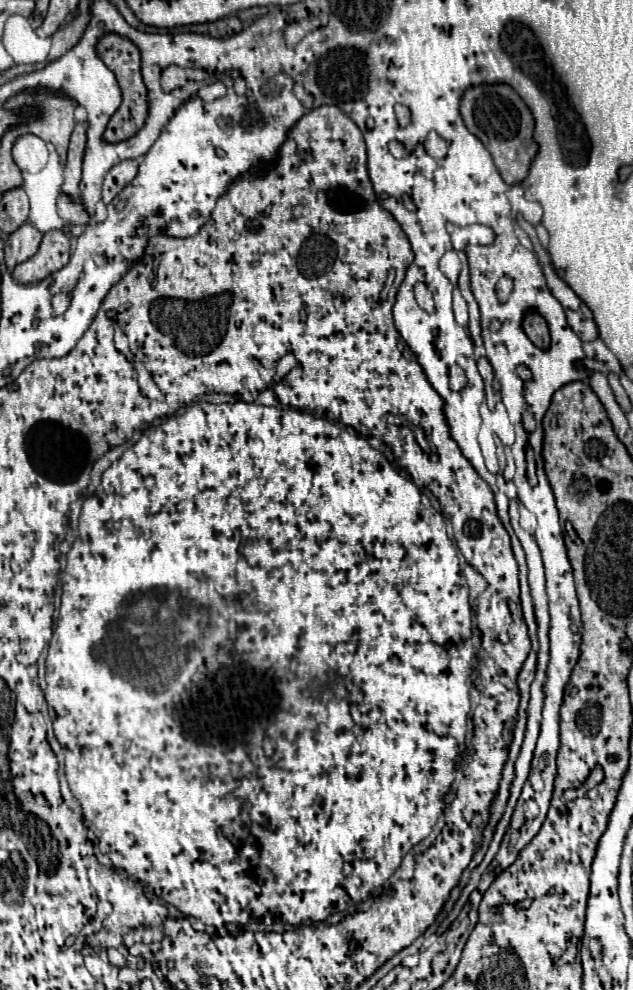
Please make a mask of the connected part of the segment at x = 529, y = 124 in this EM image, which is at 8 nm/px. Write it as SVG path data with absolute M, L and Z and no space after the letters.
M508 84L472 86L462 98L460 114L464 114L466 128L492 154L504 182L510 186L522 182L530 172L534 156L538 154L538 144L534 140L534 118L524 100Z

